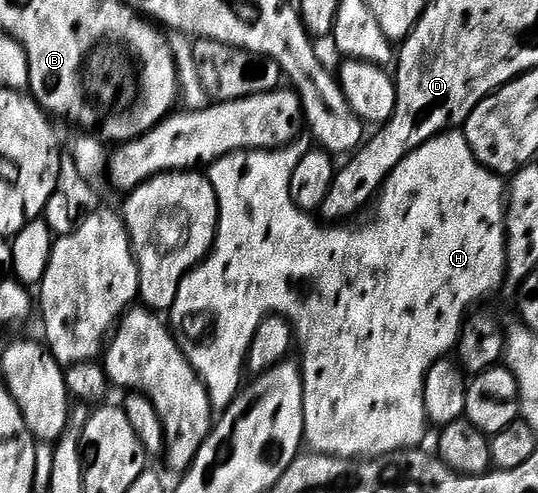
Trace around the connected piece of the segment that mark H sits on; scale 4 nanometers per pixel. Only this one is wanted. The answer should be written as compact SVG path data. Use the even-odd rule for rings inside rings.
M453 129L453 130L449 130L449 131L446 131L446 132L444 132L444 133L441 133L441 134L438 134L438 135L437 135L437 136L436 136L436 138L431 138L431 139L430 139L430 140L429 140L429 141L427 141L427 142L426 142L426 143L425 143L425 144L421 144L421 145L420 145L420 146L419 146L419 147L418 147L418 148L417 148L417 149L415 149L415 150L414 150L414 151L413 151L413 152L409 152L409 156L405 156L405 160L401 160L401 164L397 164L397 168L393 168L393 172L392 172L392 173L391 173L391 174L390 174L390 176L389 176L389 177L387 177L387 178L386 178L386 180L385 180L385 181L383 181L383 189L382 189L382 190L380 190L380 191L379 191L379 193L378 193L378 195L377 195L377 201L376 201L376 202L375 202L375 203L374 203L374 206L373 206L373 211L374 211L374 210L375 210L375 215L373 215L373 216L372 216L372 218L371 218L371 219L369 219L369 220L368 220L368 222L363 222L363 223L361 223L361 224L360 224L360 226L351 226L351 225L355 225L355 224L324 224L324 223L323 223L323 222L322 222L322 221L320 221L320 219L319 219L319 218L318 218L318 217L315 217L315 216L312 216L312 215L311 215L311 214L310 214L310 213L308 213L308 211L306 211L306 210L302 210L302 209L301 209L301 208L297 208L297 204L293 204L293 196L292 196L292 195L291 195L291 193L290 193L290 192L289 192L289 180L293 180L293 168L297 168L297 164L301 164L301 156L305 156L305 155L306 155L306 154L307 154L307 151L308 151L308 149L309 149L309 146L308 146L308 143L307 143L307 144L305 144L305 143L303 143L303 140L296 140L296 141L294 141L294 142L290 142L290 143L289 143L289 145L287 145L287 146L280 146L280 147L279 147L279 149L277 149L277 150L238 150L238 152L236 152L236 153L235 153L235 154L226 154L226 156L224 156L224 157L223 157L223 158L219 158L219 159L218 159L218 160L216 160L216 161L215 161L215 162L212 162L212 163L211 163L211 165L210 165L210 166L208 166L208 167L206 167L206 170L205 170L205 176L206 176L206 177L207 177L207 179L209 179L209 180L210 180L210 181L211 181L211 183L212 183L212 184L213 184L213 188L214 188L214 189L215 189L215 191L216 191L216 192L217 192L217 204L218 204L218 205L219 205L219 223L218 223L218 224L217 224L217 232L216 232L216 233L215 233L215 243L213 243L213 244L212 244L212 245L211 245L211 250L210 250L210 251L209 251L209 252L208 252L208 254L207 254L207 257L206 257L206 258L204 258L204 259L203 259L203 261L202 261L202 262L200 262L200 263L199 263L199 265L197 265L197 266L194 266L194 267L193 267L193 269L191 269L191 270L190 270L190 272L189 272L189 273L188 273L188 274L186 274L186 275L185 275L185 276L184 276L184 277L183 277L183 279L182 279L182 280L181 280L181 288L177 288L177 300L176 300L176 301L175 301L175 303L173 303L173 305L172 305L172 306L171 306L171 308L170 308L170 311L169 311L169 322L170 322L170 325L171 325L171 326L172 326L172 327L173 327L173 330L174 330L174 333L175 333L175 334L176 334L176 335L178 335L178 337L179 337L179 338L180 338L180 339L182 339L182 342L181 342L181 345L182 345L182 347L183 347L183 352L184 352L184 354L186 354L186 356L187 356L187 359L189 359L189 360L190 360L190 361L191 361L191 367L192 367L192 368L194 368L194 369L195 369L195 371L197 371L197 373L198 373L198 374L199 374L199 379L201 379L201 380L202 380L202 381L203 381L203 383L204 383L204 384L205 384L205 388L206 388L206 389L207 389L207 391L208 391L208 392L209 392L209 400L210 400L210 401L211 401L211 408L212 408L212 411L215 411L215 412L222 412L222 411L224 411L224 410L226 410L226 408L227 408L227 406L228 406L228 405L229 405L229 404L233 404L233 400L234 400L234 399L235 399L235 398L236 398L236 397L237 397L237 395L239 395L239 391L240 391L240 389L241 389L241 387L242 387L242 386L243 386L243 385L244 385L244 382L245 382L245 377L244 377L244 378L243 378L243 374L244 374L244 375L245 375L245 367L246 367L246 365L247 365L247 349L248 349L248 348L249 348L249 347L251 347L251 345L252 345L252 344L253 344L253 336L254 336L254 335L255 335L255 333L256 333L256 332L257 332L257 328L258 328L258 327L259 327L259 325L261 325L261 323L263 323L263 319L264 319L264 318L270 318L270 317L272 317L272 316L282 316L282 317L284 317L284 318L286 318L286 319L287 319L287 321L288 321L288 322L290 322L290 323L291 323L291 329L292 329L292 331L293 331L293 334L294 334L294 337L295 337L295 338L296 338L296 339L297 339L297 342L298 342L298 345L299 345L299 342L300 342L300 344L301 344L301 345L303 345L303 346L304 346L304 348L305 348L305 349L307 349L307 366L306 366L306 362L305 362L305 393L306 393L306 396L307 396L307 399L306 399L306 400L305 400L305 424L304 424L304 425L303 425L303 437L304 437L304 439L305 439L305 442L306 442L306 445L307 445L307 446L308 446L308 447L310 447L310 449L311 449L311 450L312 450L312 451L314 451L314 453L316 453L316 454L331 454L331 455L333 455L333 457L335 457L335 458L353 458L353 459L356 459L356 460L366 460L366 459L369 459L369 458L380 458L380 457L381 457L381 456L385 456L385 455L386 455L386 454L392 454L392 453L393 453L393 452L397 452L397 451L398 451L398 450L414 450L414 449L416 449L416 448L419 448L419 447L422 447L422 446L423 446L423 445L424 445L424 443L423 443L423 437L425 437L425 436L426 436L426 434L427 434L427 430L428 430L428 431L429 431L429 423L428 423L428 420L427 420L427 413L426 413L426 412L425 412L425 396L424 396L424 395L423 395L423 393L424 393L424 392L425 392L425 376L426 376L426 375L427 375L427 373L428 373L428 372L429 372L429 368L433 368L433 364L434 364L434 363L435 363L435 362L438 362L438 361L440 361L440 360L443 360L443 359L446 359L446 358L447 358L447 357L448 357L448 355L450 355L450 354L447 354L447 353L449 353L449 352L450 352L450 350L451 350L451 353L452 353L452 351L454 351L454 350L455 350L455 349L456 349L456 347L458 347L458 344L459 344L459 334L460 334L460 333L461 333L461 332L462 332L462 330L463 330L463 324L464 324L464 322L466 322L466 321L467 321L467 316L468 316L468 314L470 314L470 313L472 313L472 311L474 311L474 310L475 310L475 309L476 309L476 307L478 307L478 306L475 306L475 305L477 305L477 304L478 304L478 302L483 302L483 301L485 301L485 300L486 300L486 298L487 298L487 297L489 297L489 296L490 296L490 294L495 294L495 293L497 293L497 292L498 292L498 290L499 290L499 285L501 285L501 284L502 284L502 285L504 285L504 282L505 282L505 279L506 279L506 277L507 277L507 191L506 191L506 189L505 189L505 182L504 182L504 179L503 179L503 178L502 178L502 177L500 177L500 175L497 175L497 174L495 174L495 173L493 173L493 171L492 171L492 170L490 170L490 169L489 169L489 168L485 168L485 167L484 167L484 166L482 166L482 165L481 165L481 164L480 164L480 163L479 163L479 161L478 161L478 160L477 160L477 156L473 156L473 152L472 152L472 151L471 151L471 149L470 149L470 148L469 148L469 140L468 140L468 139L467 139L467 137L465 137L465 136L464 136L464 135L463 135L463 134L462 134L462 132L460 132L460 131L459 131L459 130L458 130L458 129Z

